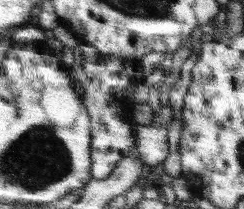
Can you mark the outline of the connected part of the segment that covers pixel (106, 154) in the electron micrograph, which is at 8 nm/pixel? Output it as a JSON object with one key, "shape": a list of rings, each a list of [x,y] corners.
{"shape":[[[101,53],[94,63],[75,62],[70,74],[84,91],[82,99],[91,119],[91,176],[106,179],[135,145],[135,130],[131,125],[135,103],[128,93],[136,81],[126,73],[122,58]]]}

